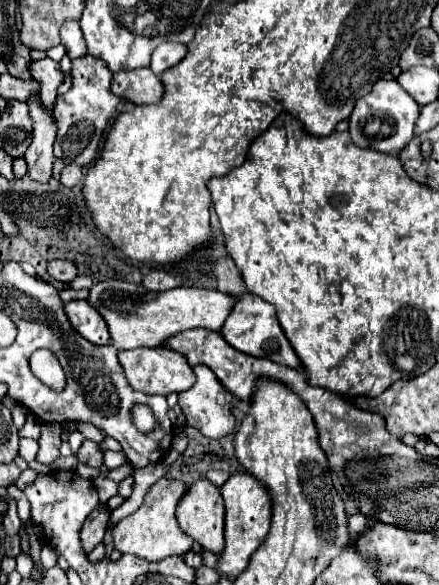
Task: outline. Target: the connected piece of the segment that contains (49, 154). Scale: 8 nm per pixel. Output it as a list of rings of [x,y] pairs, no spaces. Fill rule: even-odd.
[[[31,96],[31,118],[33,118],[33,142],[25,152],[27,160],[27,176],[35,182],[49,182],[53,170],[53,138],[55,138],[55,122],[53,114],[43,110],[39,104],[39,96]]]

